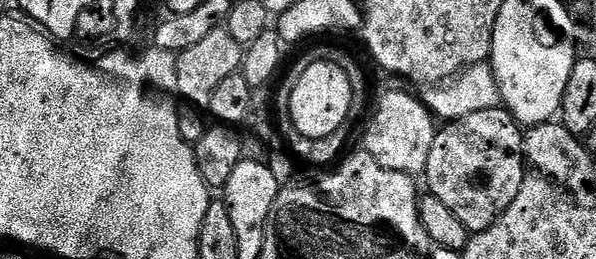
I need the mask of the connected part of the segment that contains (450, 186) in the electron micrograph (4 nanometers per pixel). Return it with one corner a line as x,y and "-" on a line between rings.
506,109
486,110
485,112
473,112
464,118
457,118
446,123
447,126
436,133
433,140
433,148
429,148
429,160
427,161
427,169
425,171
425,179
427,178
427,186
430,197
441,200
441,204
445,204
445,208
449,208
449,212
453,212
457,216
457,220
461,220
461,224
465,224
468,232
478,232
489,228
500,216
505,212
505,208
509,208
509,204
513,204
513,200
517,200
517,192
521,192
521,184
525,173
525,159
523,157
523,140
524,131
521,129
520,123
511,117

